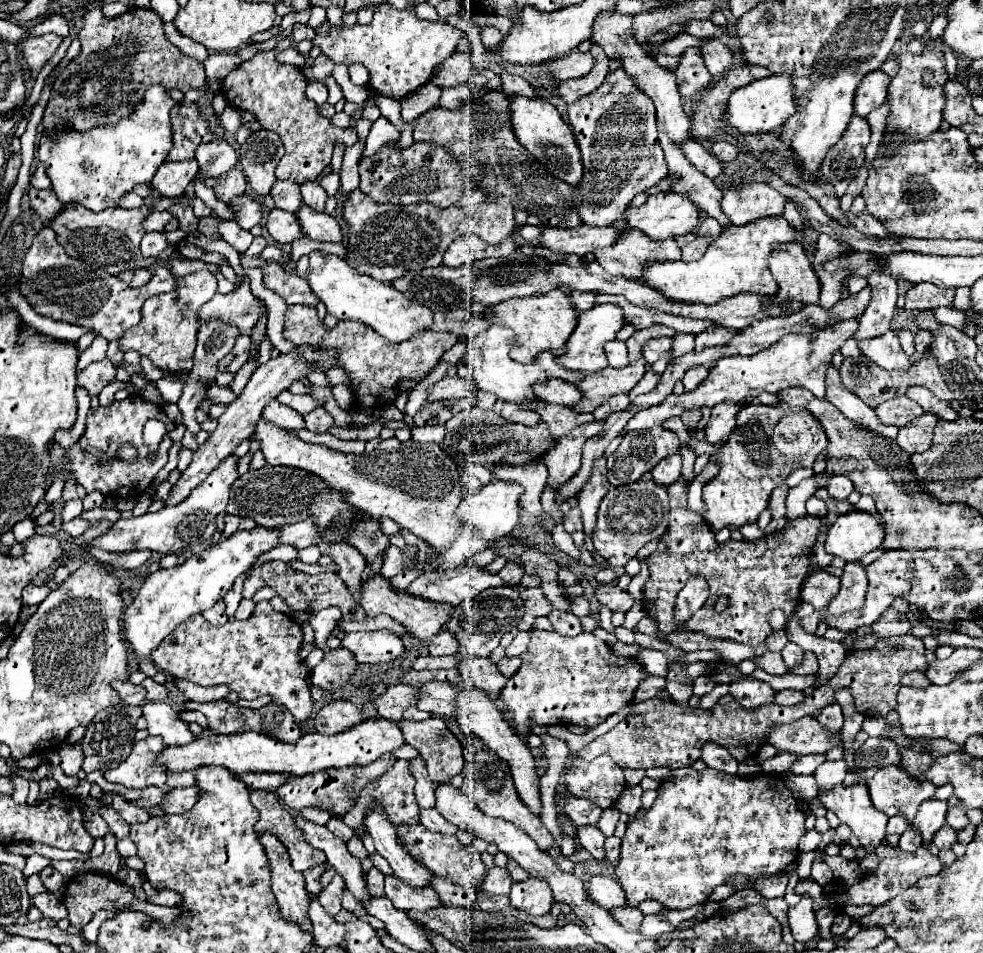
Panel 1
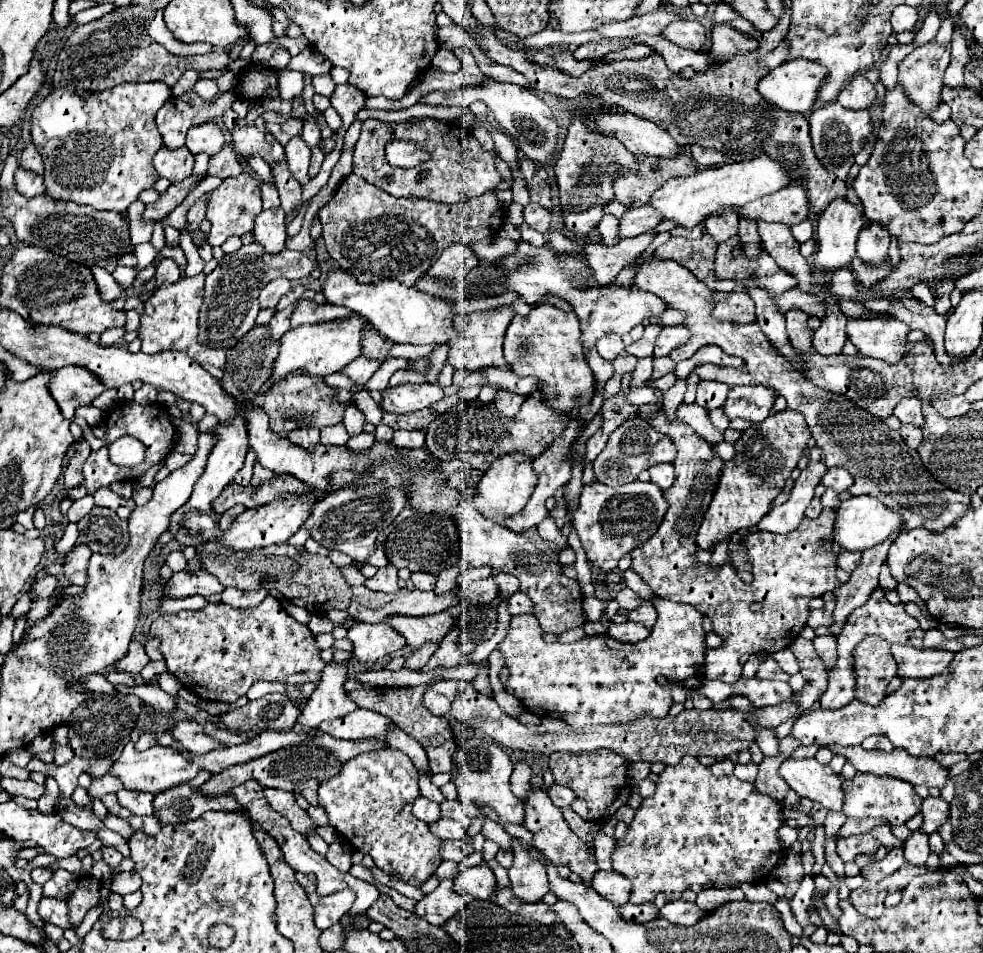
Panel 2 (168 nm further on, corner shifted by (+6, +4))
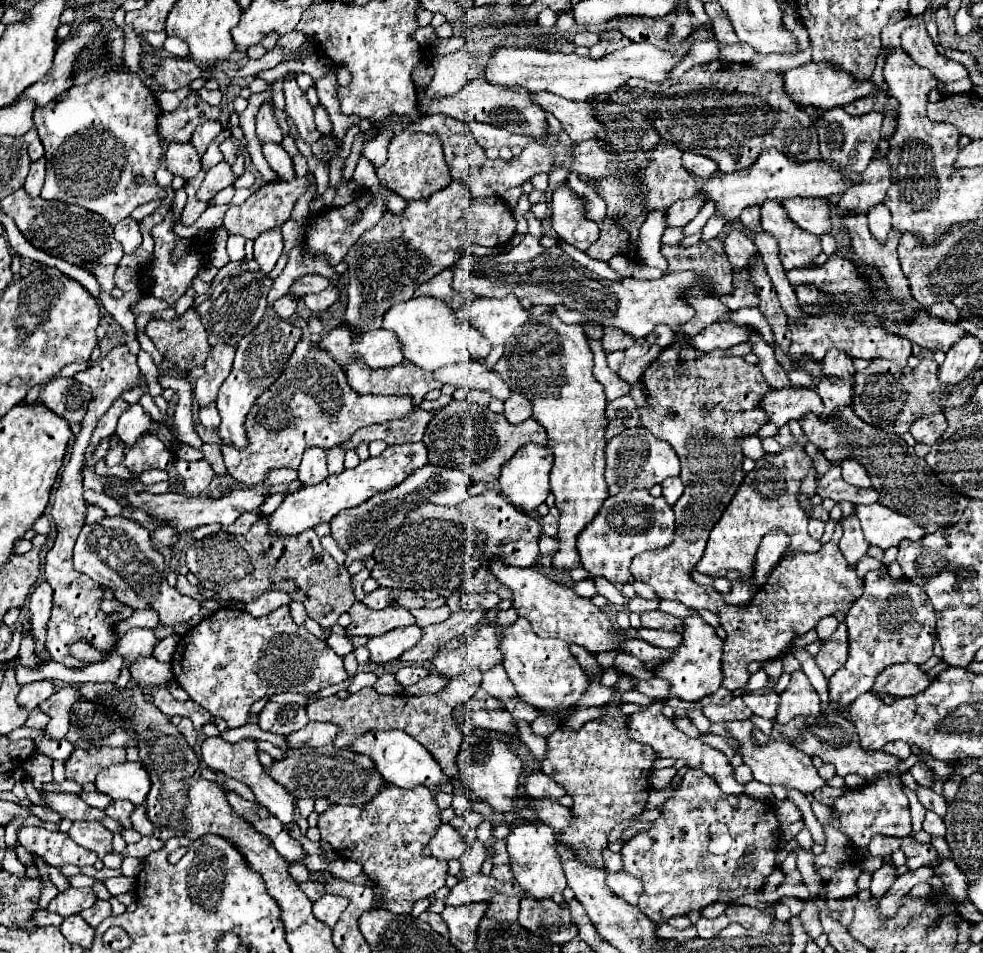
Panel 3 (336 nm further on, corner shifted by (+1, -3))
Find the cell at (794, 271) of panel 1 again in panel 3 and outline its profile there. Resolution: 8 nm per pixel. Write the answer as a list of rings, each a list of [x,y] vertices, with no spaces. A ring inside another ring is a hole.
[[[765,200],[761,204],[761,226],[779,242],[779,256],[785,270],[809,268],[811,260],[821,252],[821,238],[801,232],[785,216],[785,208],[777,200]]]

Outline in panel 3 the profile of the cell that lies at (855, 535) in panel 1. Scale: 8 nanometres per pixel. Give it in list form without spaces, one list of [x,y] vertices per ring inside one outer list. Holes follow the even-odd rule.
[[[879,502],[869,506],[857,506],[857,518],[861,522],[865,540],[869,544],[881,546],[883,550],[887,550],[889,546],[897,546],[905,538],[919,540],[927,534],[923,526]]]

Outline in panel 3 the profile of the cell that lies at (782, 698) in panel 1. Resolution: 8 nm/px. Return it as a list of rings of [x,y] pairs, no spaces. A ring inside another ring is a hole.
[[[765,694],[765,696],[745,696],[743,698],[745,704],[751,708],[751,712],[755,716],[763,716],[763,718],[775,718],[777,714],[777,700],[779,700],[779,694]]]

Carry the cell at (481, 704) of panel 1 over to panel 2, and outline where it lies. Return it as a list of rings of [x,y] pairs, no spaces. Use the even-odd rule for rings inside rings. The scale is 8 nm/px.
[[[530,785],[530,791],[526,793],[526,799],[524,799],[524,811],[526,811],[524,827],[534,833],[532,845],[538,851],[542,851],[554,865],[568,865],[570,871],[578,873],[582,877],[582,881],[586,885],[590,885],[592,875],[598,871],[596,859],[588,853],[588,847],[584,845],[584,841],[576,833],[572,833],[572,829],[568,827],[568,823],[562,817],[562,811],[550,801],[548,793],[544,789],[536,789]]]

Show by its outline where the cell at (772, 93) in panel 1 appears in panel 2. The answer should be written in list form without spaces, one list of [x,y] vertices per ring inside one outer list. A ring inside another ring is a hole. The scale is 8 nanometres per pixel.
[[[794,59],[762,77],[758,93],[766,99],[766,103],[776,105],[778,109],[804,113],[812,109],[824,75],[826,69],[822,65],[806,59]]]

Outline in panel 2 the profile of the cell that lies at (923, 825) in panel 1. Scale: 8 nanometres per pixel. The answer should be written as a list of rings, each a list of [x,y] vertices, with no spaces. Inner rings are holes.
[[[922,829],[912,831],[912,835],[904,841],[904,855],[906,861],[912,865],[924,865],[928,859],[930,847],[928,847],[928,835],[924,835]]]

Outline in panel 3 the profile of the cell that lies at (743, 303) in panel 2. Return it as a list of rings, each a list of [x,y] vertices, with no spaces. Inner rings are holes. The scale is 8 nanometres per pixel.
[[[749,268],[733,270],[733,292],[719,296],[719,300],[729,308],[745,308],[745,306],[759,306],[759,296],[757,290],[753,288],[749,280]]]

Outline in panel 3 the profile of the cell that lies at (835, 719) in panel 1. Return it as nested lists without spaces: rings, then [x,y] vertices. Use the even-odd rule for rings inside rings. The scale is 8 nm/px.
[[[889,570],[867,572],[865,592],[847,612],[849,658],[841,670],[829,678],[829,696],[841,706],[849,706],[857,696],[869,692],[875,678],[895,662],[921,664],[933,656],[935,612],[925,590],[905,578],[893,578]]]

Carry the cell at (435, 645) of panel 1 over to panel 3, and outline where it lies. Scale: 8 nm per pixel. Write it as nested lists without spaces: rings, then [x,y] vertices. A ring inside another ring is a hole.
[[[403,666],[403,668],[399,668],[399,672],[395,674],[397,682],[399,682],[403,688],[419,682],[419,680],[425,678],[425,676],[427,676],[427,670],[425,670],[423,666]]]

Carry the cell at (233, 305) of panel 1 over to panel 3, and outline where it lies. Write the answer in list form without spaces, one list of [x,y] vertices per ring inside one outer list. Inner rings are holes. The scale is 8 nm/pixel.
[[[307,274],[303,278],[299,278],[293,286],[291,286],[291,292],[297,294],[297,296],[305,296],[305,294],[311,294],[311,292],[321,292],[329,286],[329,280],[325,276],[319,276],[319,274]]]

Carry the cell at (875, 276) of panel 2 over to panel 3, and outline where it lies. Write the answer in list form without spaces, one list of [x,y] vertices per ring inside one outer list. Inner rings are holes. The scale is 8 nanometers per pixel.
[[[857,212],[857,216],[845,216],[845,218],[841,218],[841,222],[845,228],[849,228],[849,234],[853,240],[851,246],[853,246],[853,252],[857,254],[857,258],[863,264],[879,268],[885,282],[889,284],[891,296],[899,304],[909,304],[909,306],[921,310],[917,300],[913,300],[909,282],[905,280],[901,266],[899,266],[897,240],[899,240],[901,232],[897,232],[897,228],[891,228],[889,240],[885,240],[885,244],[881,244],[879,240],[873,240],[873,236],[867,228],[867,216],[863,212]]]

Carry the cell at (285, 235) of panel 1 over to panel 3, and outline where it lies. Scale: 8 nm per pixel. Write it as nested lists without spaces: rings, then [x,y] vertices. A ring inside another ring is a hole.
[[[269,230],[265,234],[261,234],[255,240],[255,260],[261,268],[261,272],[271,272],[275,262],[279,260],[283,252],[283,238],[281,238],[281,230]]]

